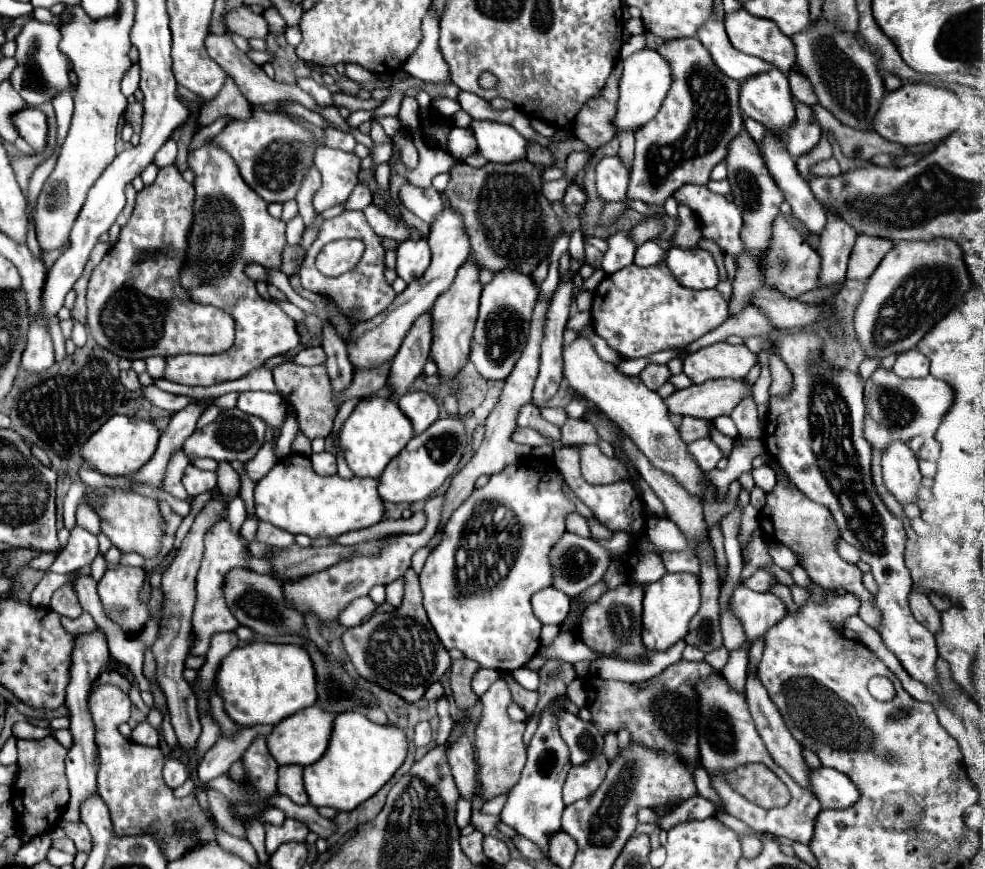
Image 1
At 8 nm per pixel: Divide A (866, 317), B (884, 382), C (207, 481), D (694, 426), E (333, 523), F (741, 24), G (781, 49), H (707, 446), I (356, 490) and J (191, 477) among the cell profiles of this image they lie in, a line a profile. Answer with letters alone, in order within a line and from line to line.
A
B
C J
D
E I
F G
H

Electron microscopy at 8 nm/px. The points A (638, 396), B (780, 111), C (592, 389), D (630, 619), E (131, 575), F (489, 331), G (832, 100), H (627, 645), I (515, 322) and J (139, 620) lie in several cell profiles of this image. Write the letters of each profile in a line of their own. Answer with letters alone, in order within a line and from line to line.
A C
B
D H
E J
F I
G

